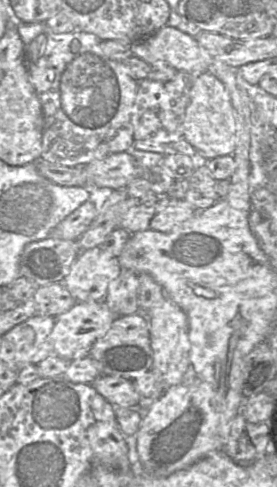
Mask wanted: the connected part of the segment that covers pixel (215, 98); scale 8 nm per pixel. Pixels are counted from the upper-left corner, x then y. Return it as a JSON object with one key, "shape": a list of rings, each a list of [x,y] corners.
{"shape":[[[209,72],[196,75],[183,122],[183,137],[207,159],[233,154],[237,144],[237,112],[224,83]]]}

